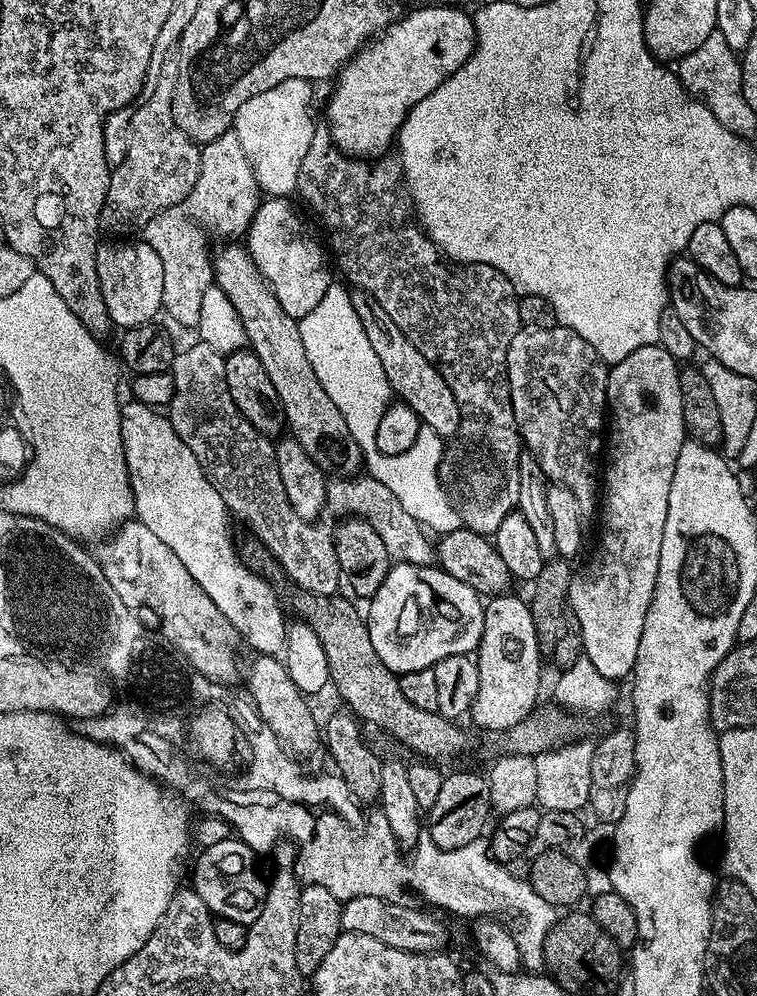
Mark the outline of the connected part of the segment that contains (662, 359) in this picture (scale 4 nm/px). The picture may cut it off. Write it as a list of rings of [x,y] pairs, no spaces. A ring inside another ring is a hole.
[[[659,342],[650,346],[638,346],[634,354],[626,354],[622,362],[611,365],[608,369],[608,412],[610,413],[610,427],[606,432],[606,456],[608,460],[602,468],[602,503],[598,508],[598,521],[600,520],[600,545],[592,556],[592,561],[584,569],[577,571],[570,582],[568,607],[571,615],[580,625],[578,631],[580,640],[584,644],[583,655],[588,656],[599,674],[615,682],[631,677],[632,668],[638,658],[638,642],[642,642],[642,626],[646,622],[646,610],[650,610],[650,602],[654,598],[654,586],[658,578],[658,558],[662,554],[662,530],[666,530],[666,506],[670,502],[670,482],[674,482],[674,466],[678,458],[678,450],[682,450],[686,433],[682,416],[682,392],[679,382],[681,365],[675,358],[662,347]]]

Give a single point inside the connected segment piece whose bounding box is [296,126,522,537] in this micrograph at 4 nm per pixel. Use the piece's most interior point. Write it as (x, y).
(462, 317)

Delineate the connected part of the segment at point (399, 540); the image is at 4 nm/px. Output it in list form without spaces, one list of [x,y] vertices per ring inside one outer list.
[[[367,474],[356,479],[360,478],[352,484],[352,496],[344,500],[344,508],[348,511],[345,513],[374,526],[374,530],[378,530],[378,538],[382,538],[382,543],[386,545],[386,550],[395,563],[431,565],[434,560],[434,544],[429,533],[414,518],[410,518],[410,514],[406,514],[402,502],[390,494],[390,486]]]

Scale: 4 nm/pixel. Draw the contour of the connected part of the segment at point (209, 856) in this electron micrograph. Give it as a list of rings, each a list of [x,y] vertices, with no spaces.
[[[239,838],[226,842],[214,842],[214,846],[203,849],[199,853],[196,865],[192,868],[190,886],[206,902],[213,917],[230,922],[254,923],[258,914],[262,914],[262,906],[268,897],[268,885],[265,877],[256,873],[256,860],[252,848],[246,846]]]

